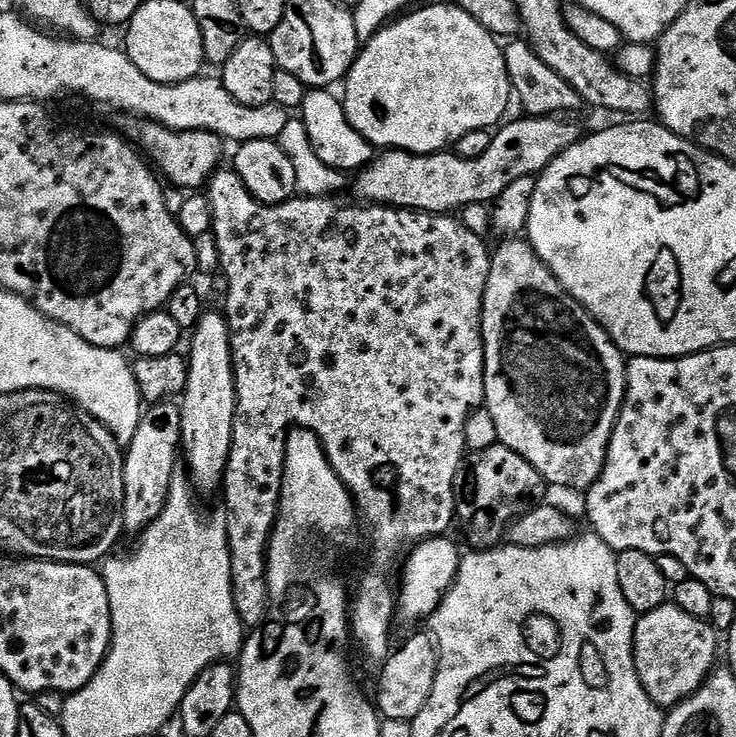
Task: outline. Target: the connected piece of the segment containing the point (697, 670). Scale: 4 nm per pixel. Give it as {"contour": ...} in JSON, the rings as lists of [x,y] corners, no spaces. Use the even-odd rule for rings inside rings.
{"contour":[[[672,602],[663,604],[658,610],[645,612],[637,619],[632,653],[638,670],[638,678],[646,690],[646,694],[650,694],[652,701],[661,710],[675,708],[677,704],[681,704],[683,700],[688,700],[693,696],[707,682],[718,664],[716,637],[718,637],[718,632],[708,620],[694,618]]]}

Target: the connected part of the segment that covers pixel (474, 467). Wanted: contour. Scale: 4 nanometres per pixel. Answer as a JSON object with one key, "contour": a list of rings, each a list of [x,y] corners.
{"contour":[[[497,442],[490,450],[467,453],[456,476],[456,486],[459,523],[464,523],[471,547],[483,550],[497,547],[505,539],[511,524],[545,499],[546,482],[542,474],[538,474],[538,470],[526,462],[526,458]]]}

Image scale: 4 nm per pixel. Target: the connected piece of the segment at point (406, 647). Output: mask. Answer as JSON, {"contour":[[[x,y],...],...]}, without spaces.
{"contour":[[[431,635],[412,636],[400,649],[393,651],[383,661],[380,681],[376,684],[374,703],[384,720],[414,721],[422,714],[422,706],[430,702],[434,678],[438,678],[440,654]]]}

